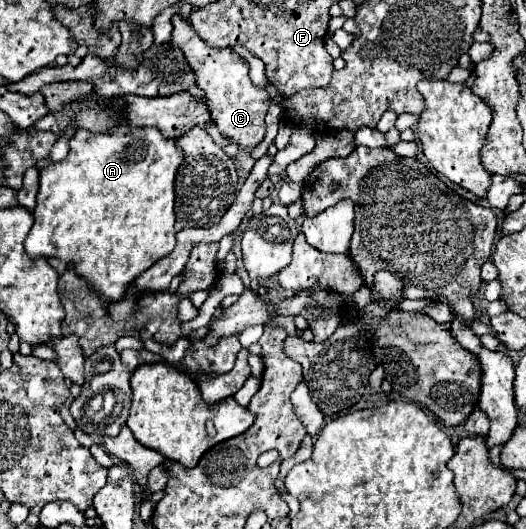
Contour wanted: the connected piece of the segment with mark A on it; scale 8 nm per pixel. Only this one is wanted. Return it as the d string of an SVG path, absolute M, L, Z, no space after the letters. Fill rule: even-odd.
M123 126L123 130L115 130L115 134L77 130L71 138L71 152L67 158L41 170L37 206L33 210L35 224L25 238L29 258L57 258L73 266L99 298L111 302L123 300L127 286L157 260L171 254L175 246L173 184L181 160L183 152L175 146L175 140L163 138L155 128Z

